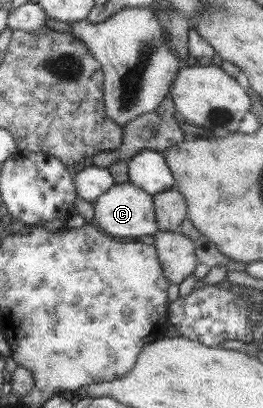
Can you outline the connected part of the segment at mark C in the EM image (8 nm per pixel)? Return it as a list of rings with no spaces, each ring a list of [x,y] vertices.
[[[114,184],[93,204],[94,220],[103,231],[118,238],[138,238],[140,235],[153,235],[157,225],[153,219],[152,195],[143,192],[132,184]]]

